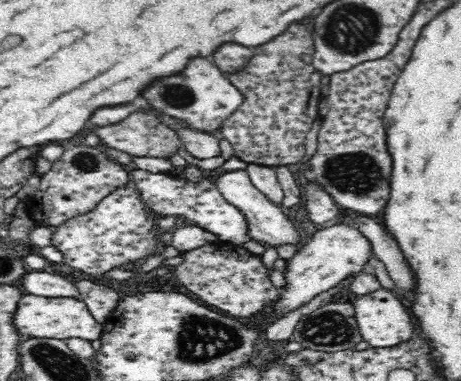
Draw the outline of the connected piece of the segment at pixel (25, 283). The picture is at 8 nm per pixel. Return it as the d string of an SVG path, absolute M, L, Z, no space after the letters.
M29 270L19 284L25 294L44 298L75 298L80 299L79 290L65 277L46 271Z

